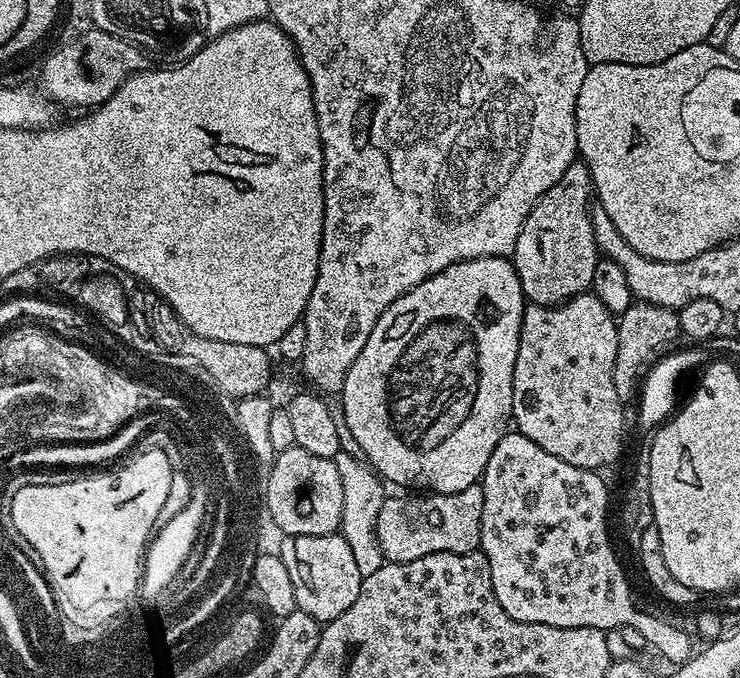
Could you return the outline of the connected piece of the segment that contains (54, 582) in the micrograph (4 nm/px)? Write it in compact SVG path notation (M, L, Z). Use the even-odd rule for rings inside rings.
M151 446L121 468L100 471L104 470L93 471L93 476L82 474L76 481L60 485L23 486L14 495L13 518L18 534L34 546L65 621L71 616L87 619L102 617L106 612L115 614L132 597L133 586L142 579L144 554L158 524L158 510L166 503L174 467L160 448Z

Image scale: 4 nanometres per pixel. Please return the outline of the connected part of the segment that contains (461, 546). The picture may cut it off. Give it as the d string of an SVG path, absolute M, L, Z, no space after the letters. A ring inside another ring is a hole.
M479 483L457 492L400 495L404 496L389 495L378 510L376 547L385 561L401 564L414 562L414 558L426 558L426 554L466 554L479 549L482 530L482 490Z

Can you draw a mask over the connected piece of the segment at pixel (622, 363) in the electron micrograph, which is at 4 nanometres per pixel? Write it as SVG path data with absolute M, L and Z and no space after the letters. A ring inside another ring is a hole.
M633 302L625 312L619 313L616 329L618 330L618 354L614 358L612 371L614 390L618 390L620 400L628 402L631 401L632 395L632 399L637 395L642 381L651 368L681 343L680 313L675 308Z

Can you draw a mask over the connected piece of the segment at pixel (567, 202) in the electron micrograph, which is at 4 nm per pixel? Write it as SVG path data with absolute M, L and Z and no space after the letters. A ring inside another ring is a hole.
M573 162L566 174L538 198L538 202L526 214L526 222L518 234L518 242L514 242L514 250L511 254L512 265L518 274L518 282L524 291L524 299L529 305L541 304L543 308L551 308L558 304L564 304L574 297L587 293L592 286L598 249L594 242L594 226L590 226L590 205L593 203L594 193L590 170L582 162Z

